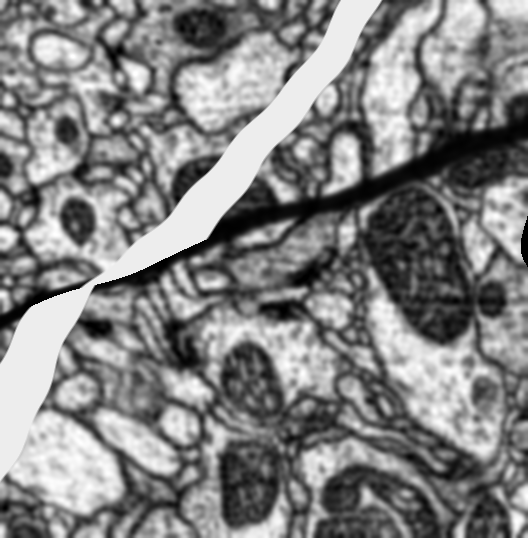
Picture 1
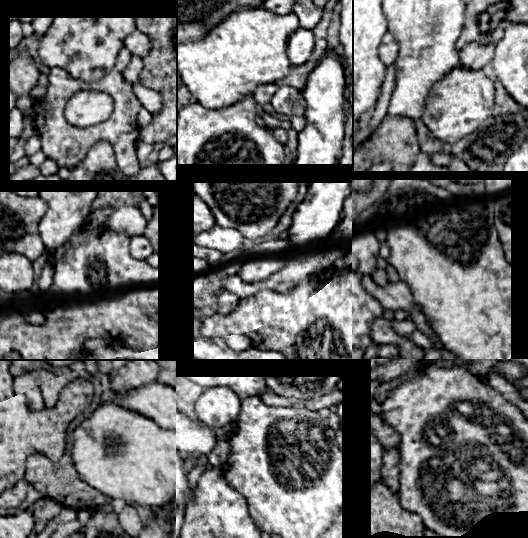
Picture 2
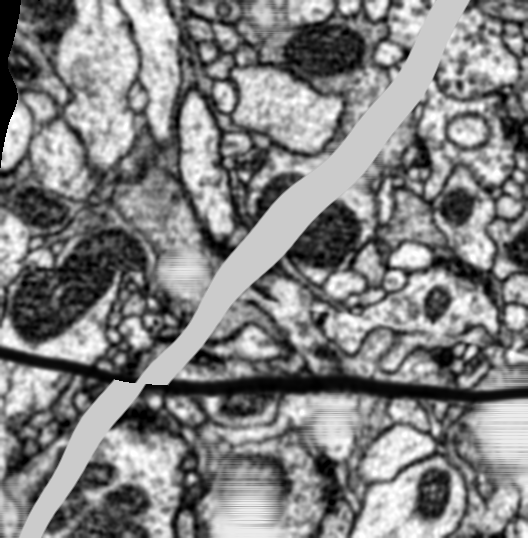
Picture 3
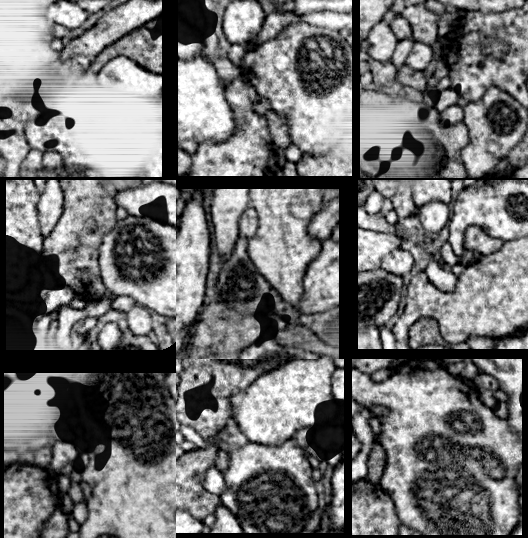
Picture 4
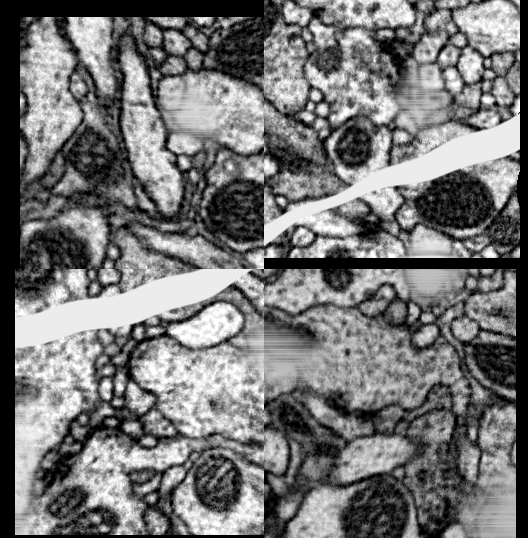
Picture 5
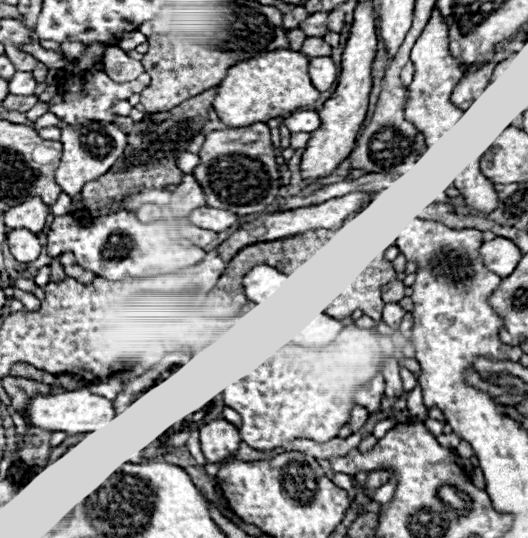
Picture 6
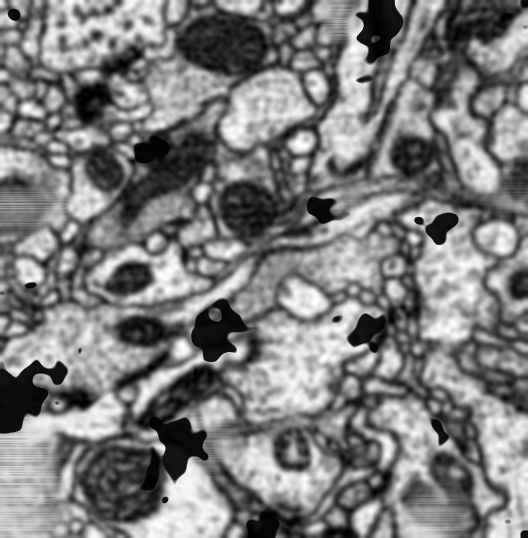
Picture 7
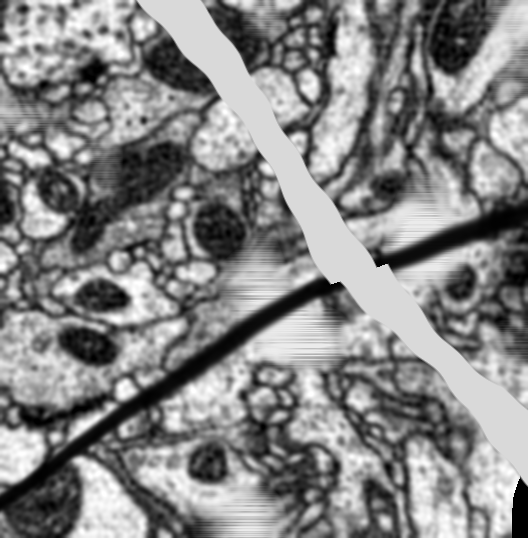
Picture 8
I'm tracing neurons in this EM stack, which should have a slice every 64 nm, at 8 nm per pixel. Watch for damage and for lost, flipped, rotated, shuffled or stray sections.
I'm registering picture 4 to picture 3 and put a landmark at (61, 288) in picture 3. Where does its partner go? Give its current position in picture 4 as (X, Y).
(133, 416)

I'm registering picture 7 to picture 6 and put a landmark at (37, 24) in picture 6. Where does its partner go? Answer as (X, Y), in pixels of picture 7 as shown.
(40, 49)

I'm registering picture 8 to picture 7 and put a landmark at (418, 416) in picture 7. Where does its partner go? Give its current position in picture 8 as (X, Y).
(346, 434)

